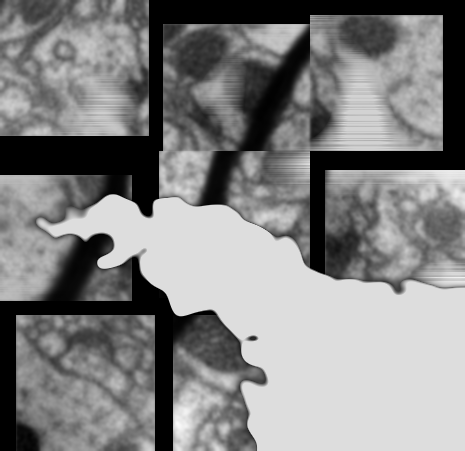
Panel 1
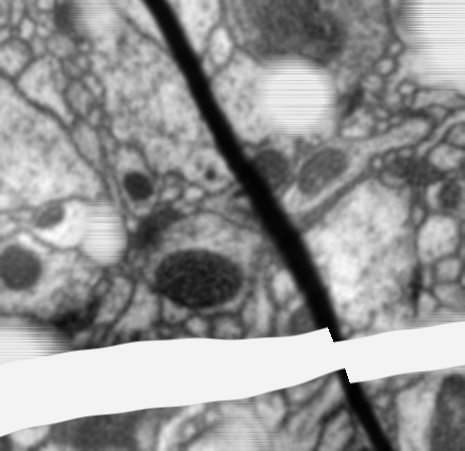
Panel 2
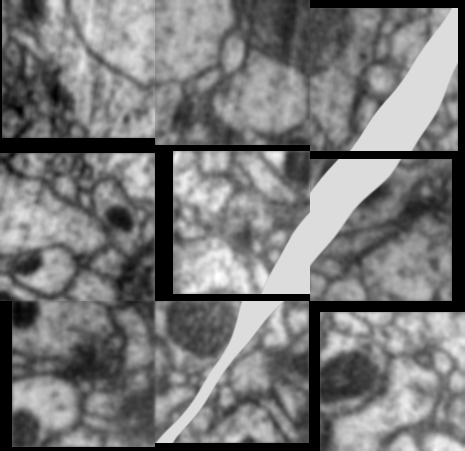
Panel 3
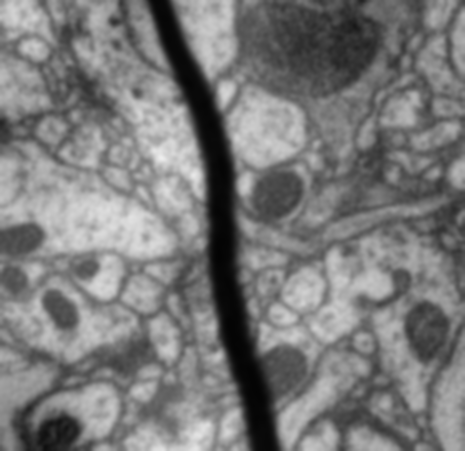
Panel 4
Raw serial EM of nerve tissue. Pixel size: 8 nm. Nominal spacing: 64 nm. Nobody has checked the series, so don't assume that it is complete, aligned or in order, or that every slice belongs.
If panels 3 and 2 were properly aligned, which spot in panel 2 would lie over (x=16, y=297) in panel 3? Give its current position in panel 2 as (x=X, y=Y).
(x=25, y=251)

